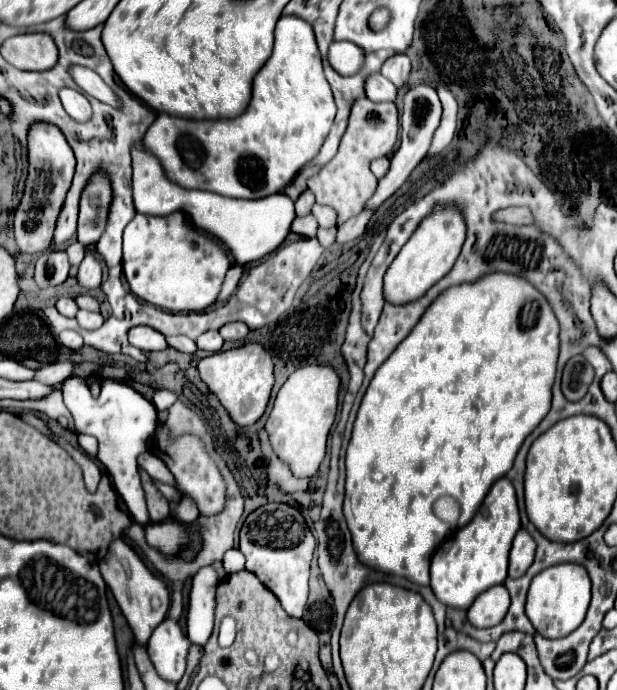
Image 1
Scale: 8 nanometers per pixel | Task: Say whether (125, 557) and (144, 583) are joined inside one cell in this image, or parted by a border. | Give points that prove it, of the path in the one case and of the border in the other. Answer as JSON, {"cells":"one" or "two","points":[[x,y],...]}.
{"cells":"one","points":[[133,563]]}

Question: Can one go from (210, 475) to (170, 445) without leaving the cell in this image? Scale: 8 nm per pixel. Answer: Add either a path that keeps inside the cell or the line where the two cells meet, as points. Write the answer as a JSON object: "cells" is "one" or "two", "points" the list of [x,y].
{"cells":"one","points":[[211,473]]}

